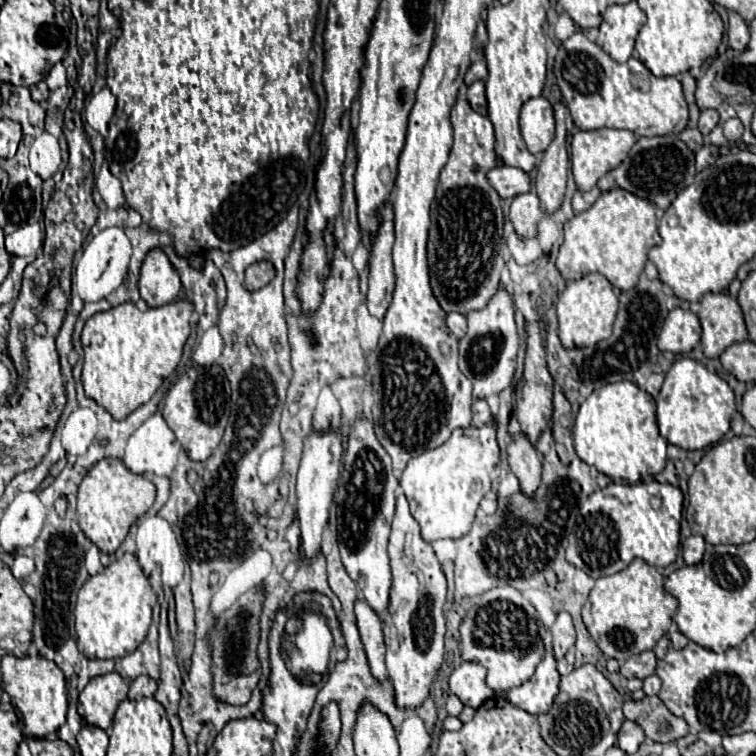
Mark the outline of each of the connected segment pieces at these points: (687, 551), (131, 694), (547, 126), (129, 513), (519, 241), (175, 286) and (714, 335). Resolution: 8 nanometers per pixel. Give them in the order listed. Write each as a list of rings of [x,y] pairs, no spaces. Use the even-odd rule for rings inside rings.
[[[689,536],[685,542],[683,542],[683,558],[685,558],[685,564],[699,564],[701,558],[703,558],[703,552],[705,552],[705,540],[701,536]]]
[[[141,675],[131,683],[127,697],[130,700],[153,697],[157,688],[158,683],[155,680],[151,680],[149,676]]]
[[[537,96],[523,104],[521,108],[521,136],[533,154],[541,154],[553,140],[555,134],[555,120],[553,120],[553,106],[547,98]]]
[[[119,458],[99,460],[79,484],[77,520],[85,536],[101,550],[115,552],[125,540],[129,526],[141,518],[155,502],[155,484],[141,474],[131,472]]]
[[[511,232],[505,238],[505,242],[517,264],[531,264],[533,260],[537,260],[543,254],[537,238],[519,238],[519,236],[515,236],[515,232]]]
[[[161,248],[149,250],[139,274],[139,292],[149,306],[173,302],[181,292],[179,274]]]
[[[723,292],[705,294],[701,298],[701,310],[697,316],[703,328],[701,346],[707,358],[719,358],[721,352],[733,342],[747,340],[741,308],[735,298]]]

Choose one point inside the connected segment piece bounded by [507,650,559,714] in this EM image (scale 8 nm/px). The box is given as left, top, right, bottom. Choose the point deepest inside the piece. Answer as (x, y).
(536, 695)

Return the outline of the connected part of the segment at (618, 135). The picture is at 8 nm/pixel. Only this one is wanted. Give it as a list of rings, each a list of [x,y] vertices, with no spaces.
[[[599,128],[599,130],[591,130],[591,132],[583,132],[583,130],[575,132],[573,142],[571,142],[571,170],[575,176],[577,188],[583,192],[591,190],[603,174],[617,168],[627,158],[635,140],[637,140],[635,134],[631,134],[629,130]]]

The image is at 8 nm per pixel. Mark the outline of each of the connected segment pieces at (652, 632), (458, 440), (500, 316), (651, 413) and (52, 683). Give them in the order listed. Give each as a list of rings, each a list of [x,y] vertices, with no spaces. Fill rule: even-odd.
[[[635,558],[625,570],[599,578],[583,606],[583,622],[607,658],[623,664],[629,656],[653,650],[671,626],[677,600],[665,592],[663,576],[645,560]]]
[[[489,422],[481,428],[469,426],[453,430],[445,444],[413,458],[403,470],[399,484],[407,496],[413,518],[421,526],[423,540],[461,538],[469,532],[481,498],[491,490],[491,476],[499,464],[495,428],[497,424]]]
[[[499,286],[499,290],[493,294],[491,302],[487,302],[483,310],[473,310],[471,314],[467,314],[467,322],[467,334],[459,340],[459,370],[471,380],[473,398],[499,394],[513,380],[519,350],[513,296],[503,286]]]
[[[615,382],[607,384],[599,390],[595,390],[579,408],[579,414],[575,418],[573,426],[573,444],[577,456],[587,462],[589,466],[595,466],[599,472],[607,474],[613,480],[625,480],[625,482],[641,482],[646,475],[655,476],[665,468],[667,463],[668,442],[657,430],[657,418],[655,418],[655,400],[651,394],[641,390],[633,382]]]
[[[3,656],[1,660],[3,688],[11,698],[11,704],[21,712],[23,732],[33,738],[45,738],[51,732],[57,732],[65,724],[67,714],[67,684],[59,666],[43,656]]]

